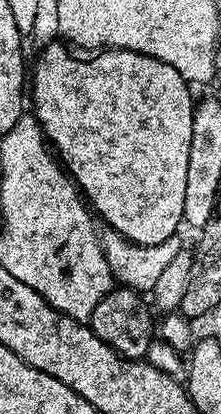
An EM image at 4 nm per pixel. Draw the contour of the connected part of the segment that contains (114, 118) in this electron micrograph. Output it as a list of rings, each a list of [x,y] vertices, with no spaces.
[[[64,42],[48,43],[40,52],[37,64],[31,67],[31,107],[45,132],[46,140],[55,148],[64,170],[71,176],[74,184],[83,192],[84,198],[91,204],[92,210],[98,216],[106,219],[108,226],[118,231],[122,237],[139,245],[159,245],[159,241],[167,241],[167,237],[178,234],[183,223],[183,192],[187,190],[187,169],[189,168],[189,154],[191,153],[191,121],[195,98],[190,84],[185,78],[158,59],[152,59],[138,51],[122,51],[120,49],[105,49],[94,54],[89,59],[73,59],[74,52]]]

